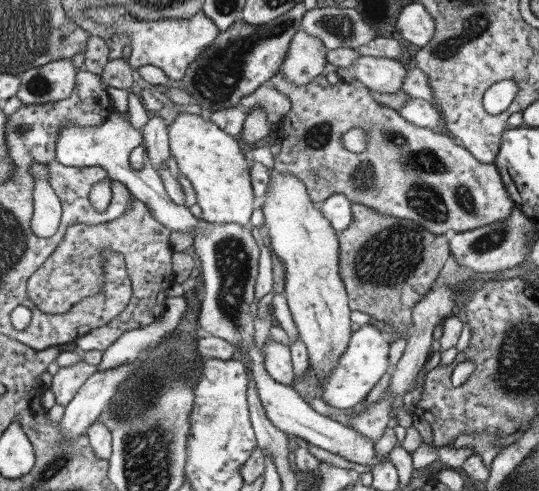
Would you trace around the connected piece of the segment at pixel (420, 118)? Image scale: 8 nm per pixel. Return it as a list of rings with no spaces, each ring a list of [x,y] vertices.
[[[409,97],[405,105],[399,110],[399,114],[414,126],[421,126],[421,128],[429,128],[437,134],[450,135],[447,132],[446,124],[443,124],[441,112],[439,108],[432,105],[423,98]]]

